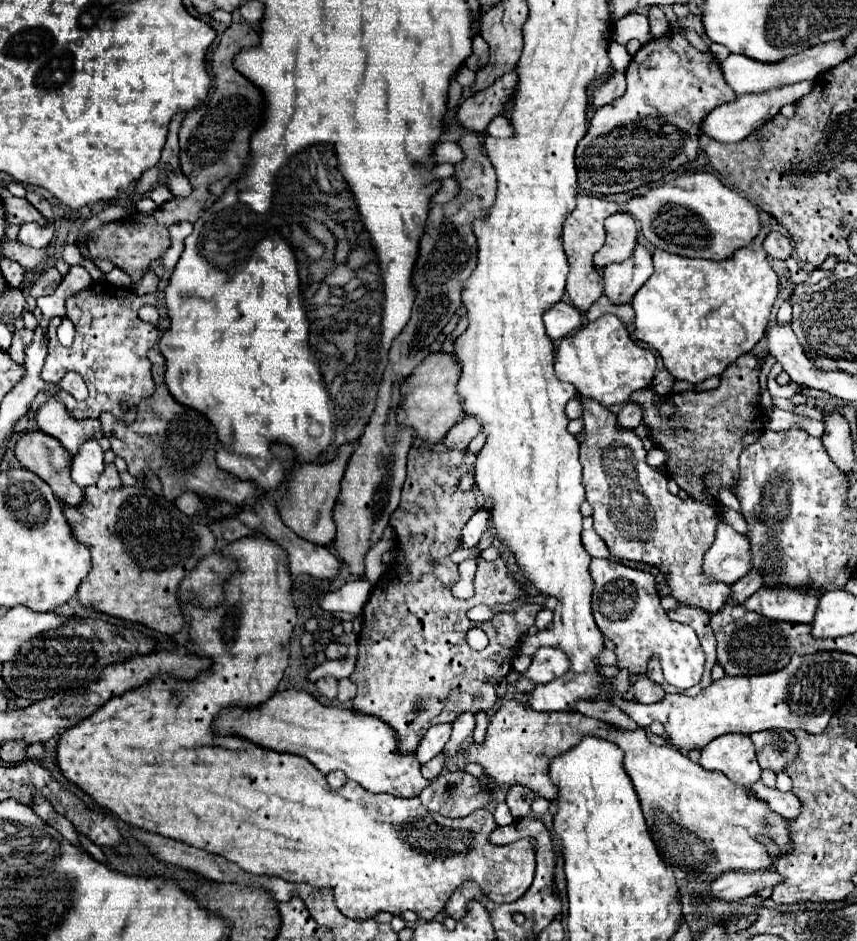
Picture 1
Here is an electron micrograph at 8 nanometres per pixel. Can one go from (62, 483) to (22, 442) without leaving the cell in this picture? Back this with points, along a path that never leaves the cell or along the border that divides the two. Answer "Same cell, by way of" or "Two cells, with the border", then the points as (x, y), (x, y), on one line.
Same cell, by way of (40, 461)

